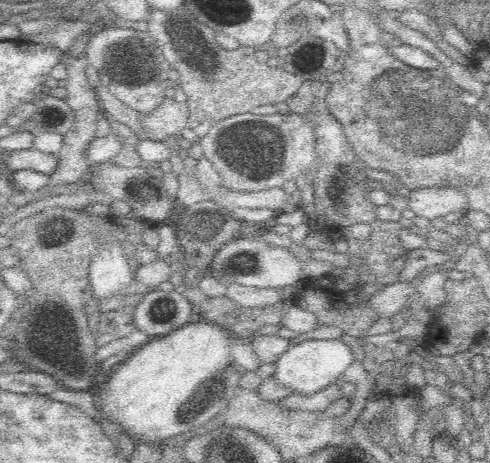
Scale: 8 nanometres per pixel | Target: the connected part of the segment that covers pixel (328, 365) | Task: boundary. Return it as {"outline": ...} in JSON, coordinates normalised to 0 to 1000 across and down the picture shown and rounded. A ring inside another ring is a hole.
{"outline":[[[631,732],[588,749],[561,782],[557,814],[604,851],[637,851],[690,821],[722,771],[718,749],[702,743],[698,734]]]}

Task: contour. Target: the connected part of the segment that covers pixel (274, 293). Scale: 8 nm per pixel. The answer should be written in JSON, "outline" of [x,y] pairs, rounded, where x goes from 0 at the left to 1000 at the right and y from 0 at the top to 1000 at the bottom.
{"outline":[[[490,611],[465,613],[459,637],[498,665],[535,665],[578,650],[573,624],[490,618]]]}

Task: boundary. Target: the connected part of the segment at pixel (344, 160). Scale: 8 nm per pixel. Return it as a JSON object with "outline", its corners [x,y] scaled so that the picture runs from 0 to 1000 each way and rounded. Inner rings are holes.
{"outline":[[[620,173],[608,199],[584,216],[590,242],[612,246],[639,263],[643,289],[649,289],[649,333],[641,374],[641,447],[635,451],[631,479],[639,490],[639,469],[659,467],[667,488],[714,488],[741,479],[767,484],[769,445],[753,436],[749,408],[757,387],[747,380],[749,361],[718,333],[718,320],[698,272],[671,240],[663,212],[673,179],[657,173]]]}

